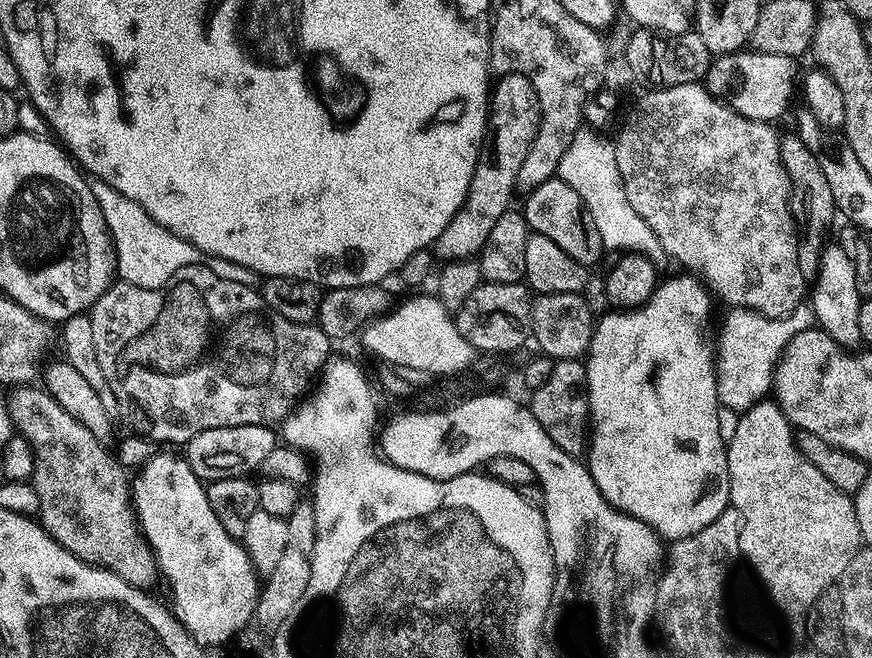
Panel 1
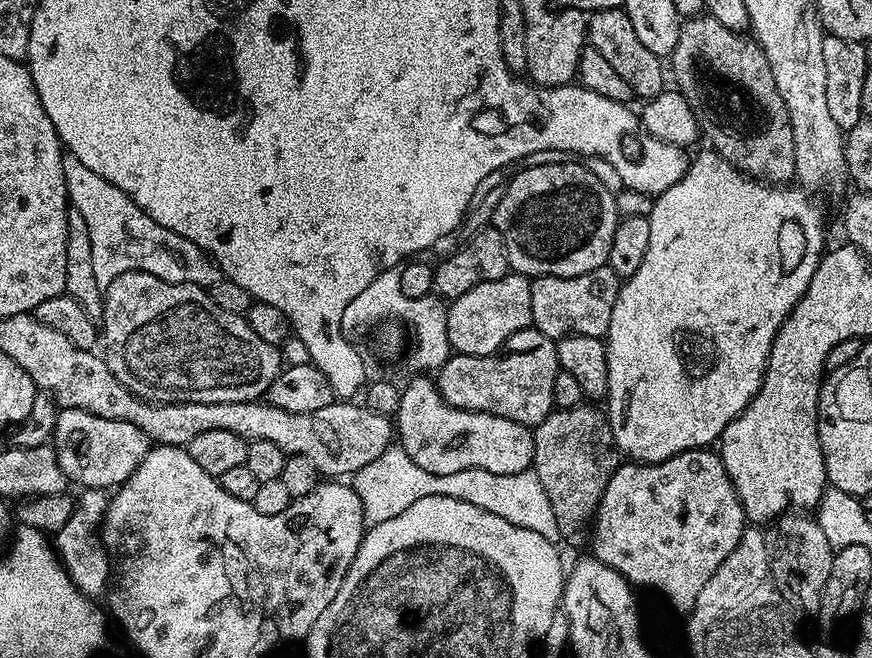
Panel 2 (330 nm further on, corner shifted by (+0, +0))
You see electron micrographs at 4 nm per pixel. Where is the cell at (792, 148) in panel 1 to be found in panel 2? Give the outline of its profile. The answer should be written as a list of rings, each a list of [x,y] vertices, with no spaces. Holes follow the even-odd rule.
[[[701,14],[685,19],[683,23],[681,23],[680,33],[678,34],[678,46],[674,46],[670,63],[672,63],[672,68],[670,64],[671,75],[672,72],[676,75],[675,87],[688,99],[688,105],[691,106],[692,113],[699,119],[701,133],[706,137],[706,140],[708,136],[709,142],[712,143],[709,145],[711,145],[722,159],[733,164],[740,172],[747,172],[749,176],[757,180],[762,180],[777,186],[783,185],[795,177],[796,155],[794,154],[794,130],[790,126],[790,114],[786,110],[786,102],[782,102],[782,94],[778,90],[778,82],[774,82],[774,74],[770,70],[770,62],[755,39],[749,38],[744,32],[735,32],[726,26],[722,26],[722,22],[718,22],[712,16]]]

